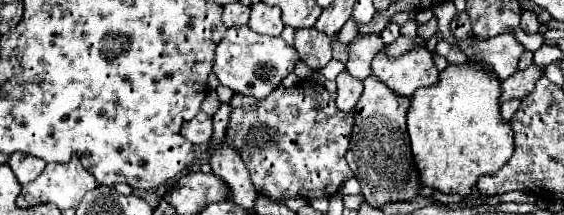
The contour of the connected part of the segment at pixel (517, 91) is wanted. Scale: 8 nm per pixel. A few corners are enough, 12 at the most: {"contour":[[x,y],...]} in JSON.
{"contour":[[531,64],[501,82],[501,102],[525,98],[543,68]]}

